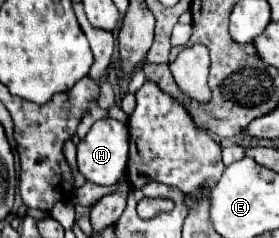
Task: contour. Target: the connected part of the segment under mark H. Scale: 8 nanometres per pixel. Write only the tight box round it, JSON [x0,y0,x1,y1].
[77,119,129,185]

